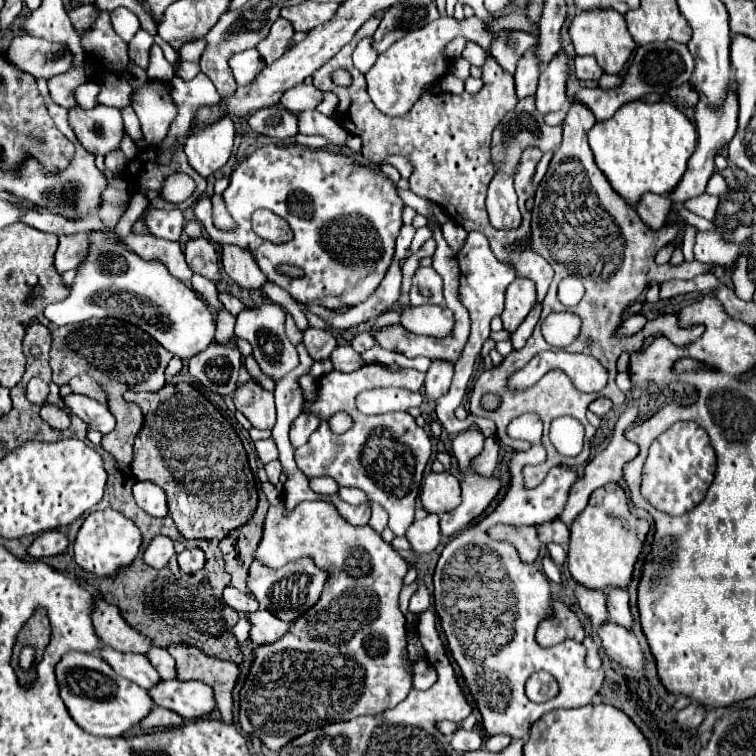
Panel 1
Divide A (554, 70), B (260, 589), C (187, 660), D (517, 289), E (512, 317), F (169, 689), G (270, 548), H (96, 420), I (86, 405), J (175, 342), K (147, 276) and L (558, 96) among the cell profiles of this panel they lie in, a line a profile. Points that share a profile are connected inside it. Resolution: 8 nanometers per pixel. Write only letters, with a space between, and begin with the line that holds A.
A L
B
C
D E
F
G
H I
J K

